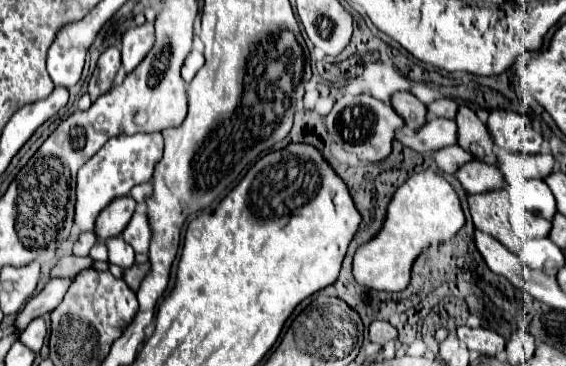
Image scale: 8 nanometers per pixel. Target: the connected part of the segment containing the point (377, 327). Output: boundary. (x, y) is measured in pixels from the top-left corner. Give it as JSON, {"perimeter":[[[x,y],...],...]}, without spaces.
{"perimeter":[[[383,320],[371,322],[371,326],[369,326],[369,340],[371,342],[377,342],[383,346],[395,338],[397,338],[397,330],[389,322],[383,322]]]}

